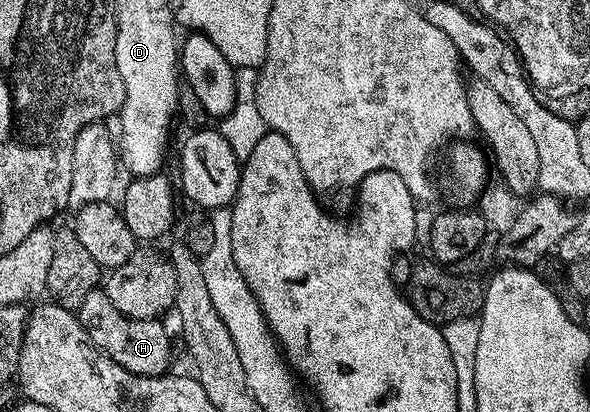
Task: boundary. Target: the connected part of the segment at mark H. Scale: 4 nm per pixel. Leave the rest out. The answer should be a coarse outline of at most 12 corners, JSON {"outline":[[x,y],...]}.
{"outline":[[89,293],[76,316],[98,351],[129,373],[169,370],[161,320],[116,311]]}

